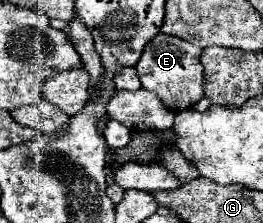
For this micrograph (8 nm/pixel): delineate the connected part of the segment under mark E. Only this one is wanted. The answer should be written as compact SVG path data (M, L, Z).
M165 33L155 35L155 39L151 39L145 45L143 55L135 69L141 79L141 85L149 91L155 91L159 95L159 99L163 101L163 105L175 113L191 109L197 101L201 101L205 97L201 49L175 35L165 35Z

